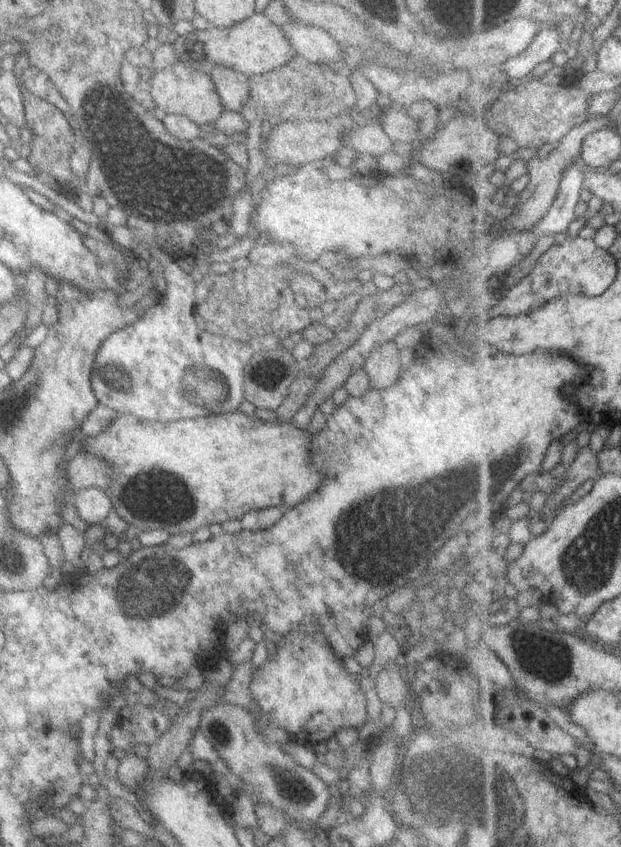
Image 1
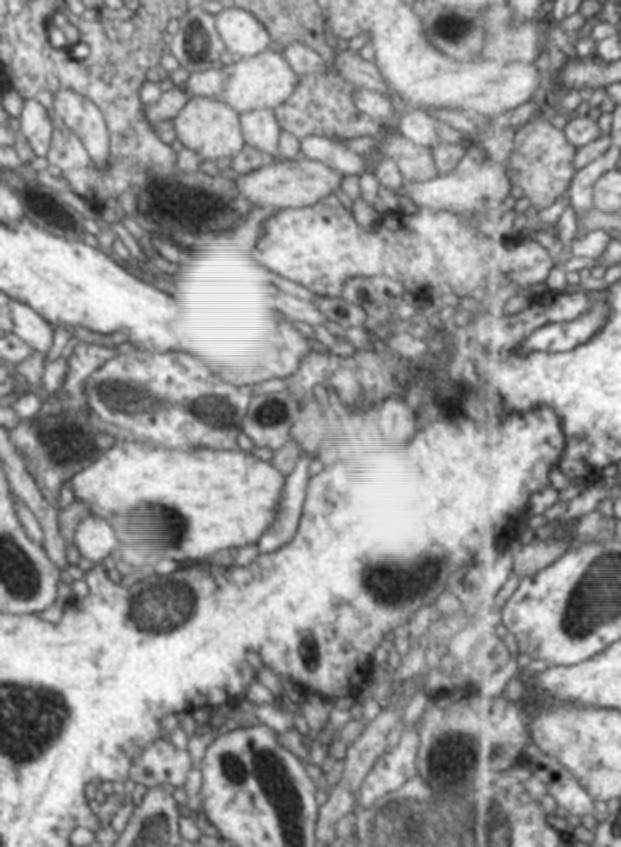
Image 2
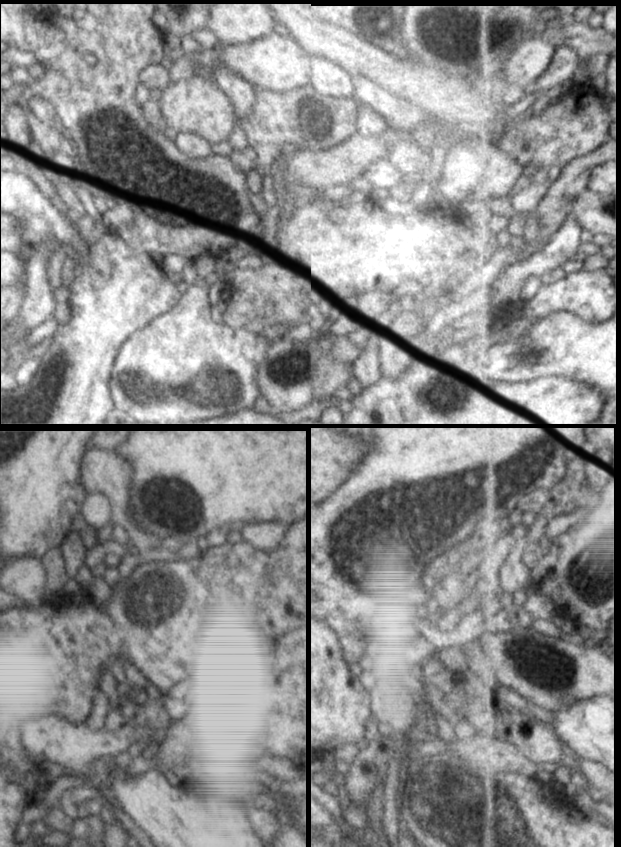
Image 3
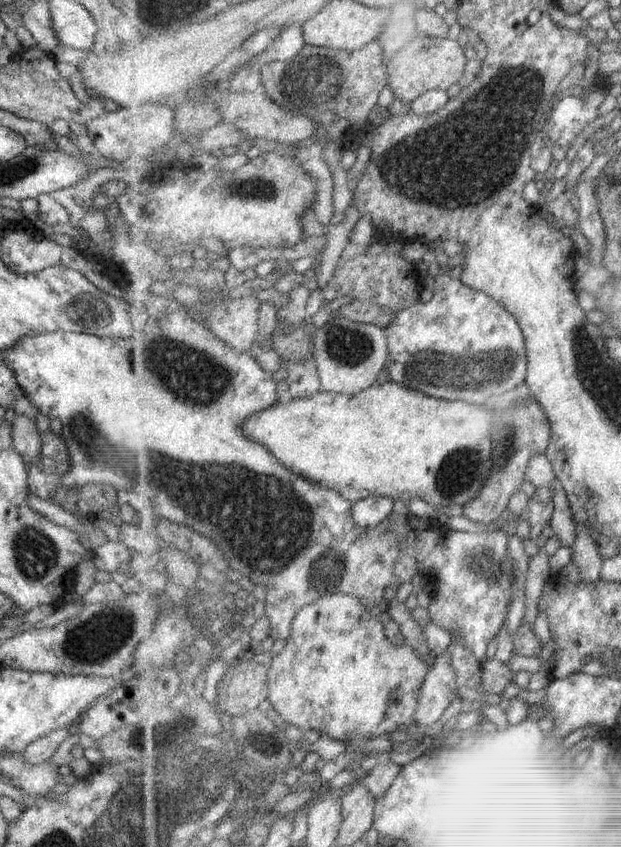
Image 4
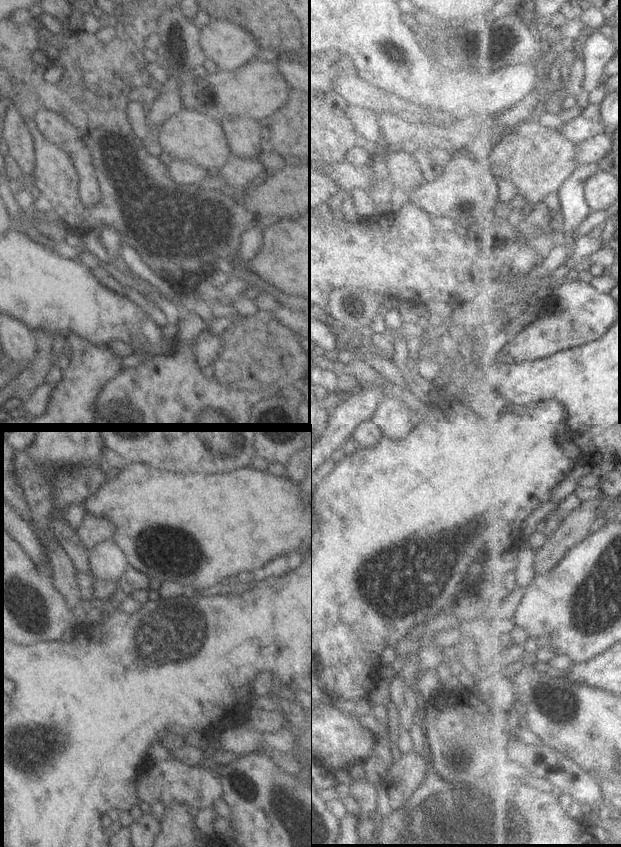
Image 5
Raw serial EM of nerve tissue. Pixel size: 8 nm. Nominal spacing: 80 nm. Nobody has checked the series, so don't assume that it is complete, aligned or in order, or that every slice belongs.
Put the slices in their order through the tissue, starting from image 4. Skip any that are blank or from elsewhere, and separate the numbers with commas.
4, 3, 1, 5, 2

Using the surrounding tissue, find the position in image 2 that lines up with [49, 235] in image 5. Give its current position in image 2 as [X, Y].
[58, 215]

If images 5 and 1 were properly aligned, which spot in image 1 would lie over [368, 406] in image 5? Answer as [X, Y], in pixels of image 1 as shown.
[361, 363]

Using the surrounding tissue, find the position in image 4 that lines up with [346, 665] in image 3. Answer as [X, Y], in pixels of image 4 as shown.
[289, 643]

